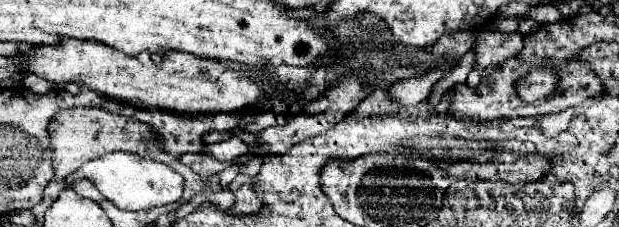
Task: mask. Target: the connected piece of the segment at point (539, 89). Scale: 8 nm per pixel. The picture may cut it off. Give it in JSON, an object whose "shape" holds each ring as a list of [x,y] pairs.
{"shape":[[[536,69],[536,71],[528,73],[524,79],[520,79],[518,91],[520,91],[520,97],[530,103],[530,101],[552,95],[556,89],[556,83],[558,83],[558,71]]]}

